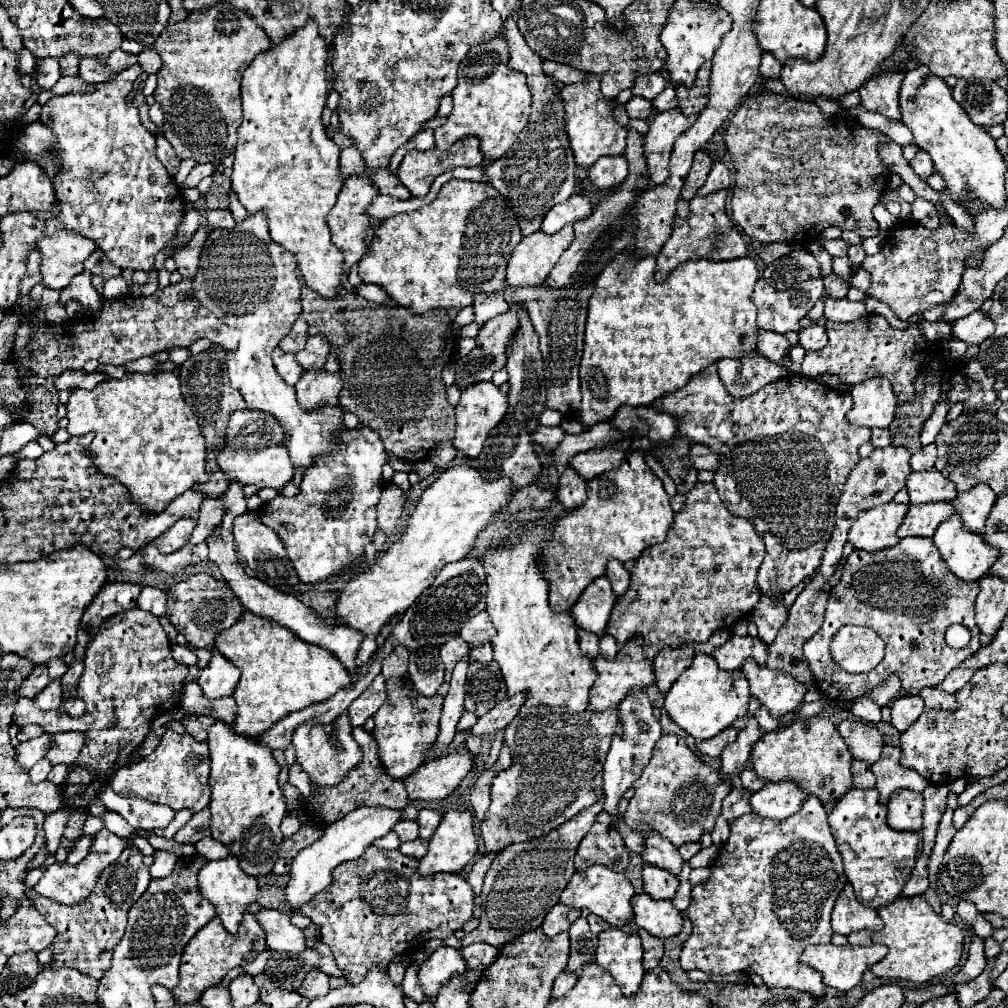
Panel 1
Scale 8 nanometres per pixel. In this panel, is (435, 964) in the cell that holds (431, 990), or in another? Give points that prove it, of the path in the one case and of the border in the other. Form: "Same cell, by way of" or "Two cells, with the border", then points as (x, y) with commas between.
Same cell, by way of (429, 977)

